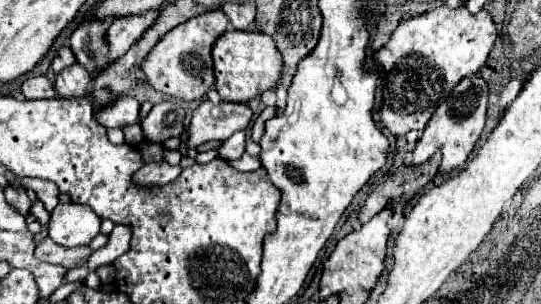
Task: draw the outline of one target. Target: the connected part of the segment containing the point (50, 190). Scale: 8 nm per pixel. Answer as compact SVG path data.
M21 178L21 182L25 186L29 186L31 190L37 192L37 198L45 204L45 209L49 214L53 212L53 208L59 204L59 190L53 182L47 180L39 180L39 178Z

